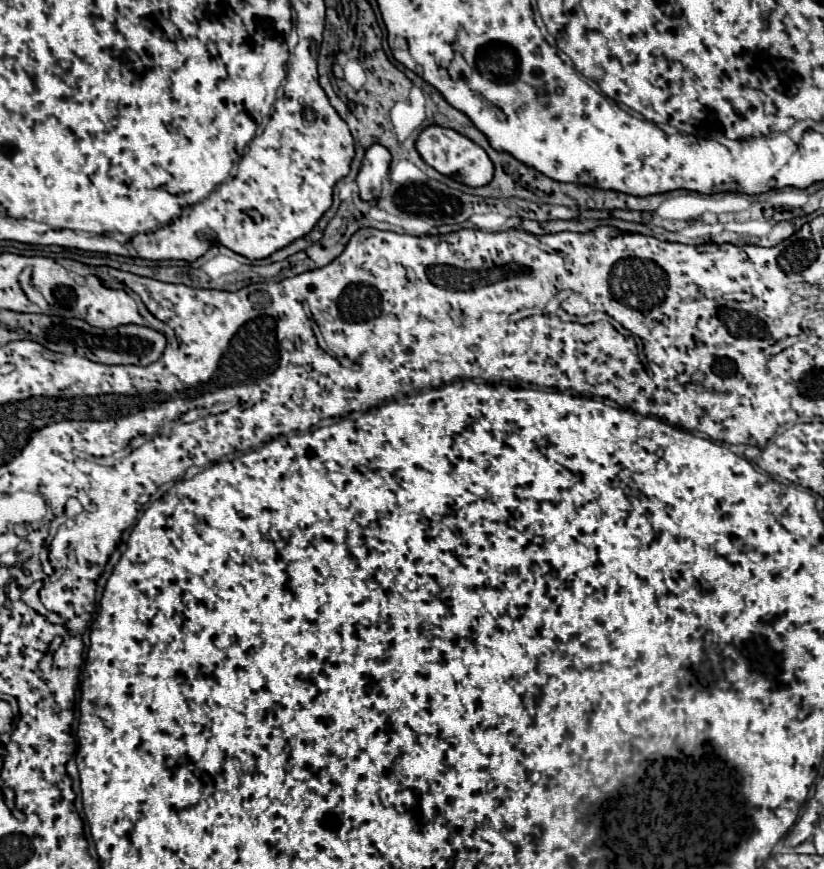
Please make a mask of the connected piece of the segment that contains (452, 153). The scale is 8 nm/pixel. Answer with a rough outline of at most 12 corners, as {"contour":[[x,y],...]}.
{"contour":[[427,126],[421,158],[467,186],[485,186],[493,162],[455,130]]}

